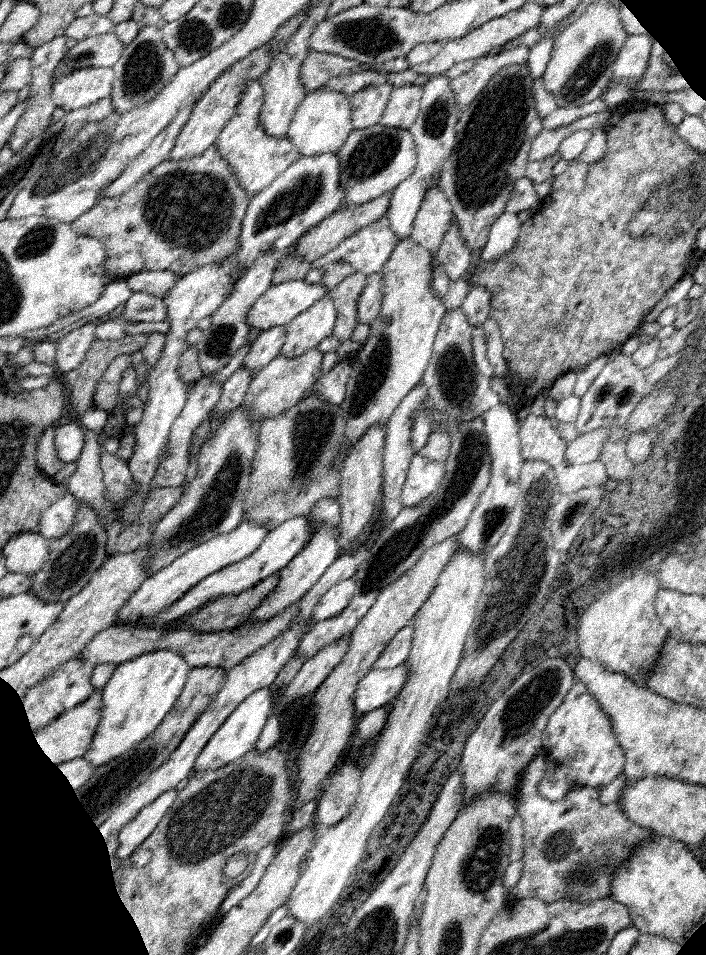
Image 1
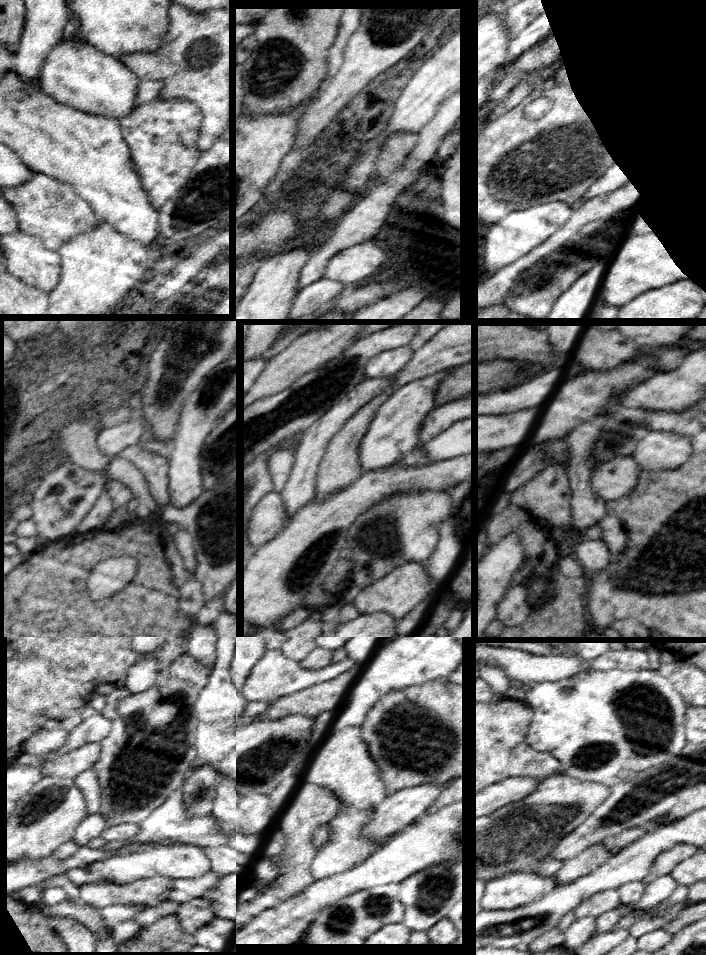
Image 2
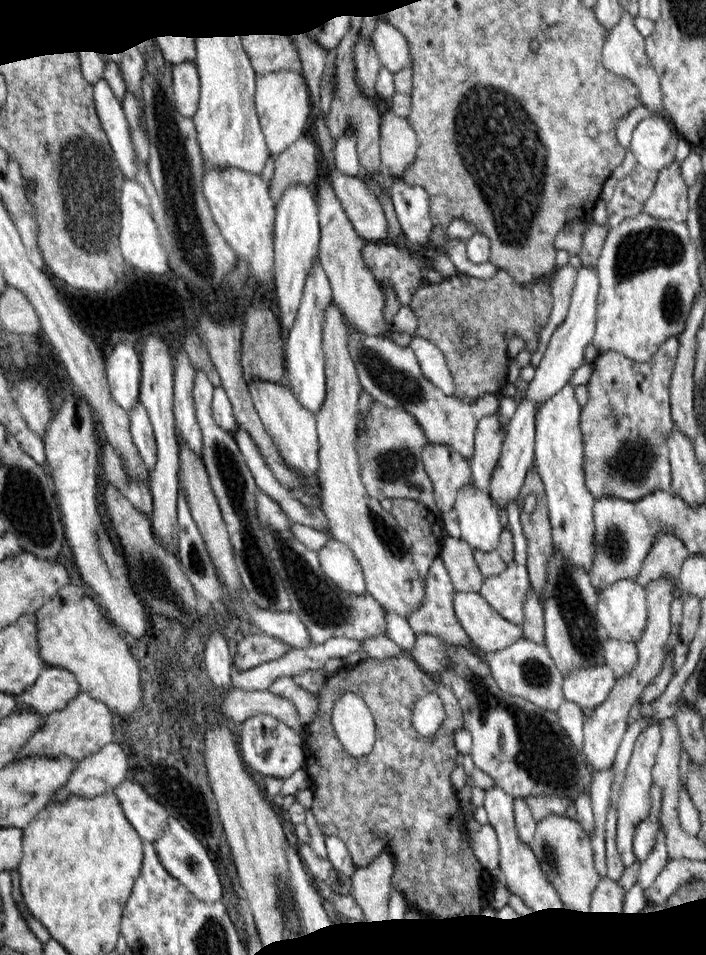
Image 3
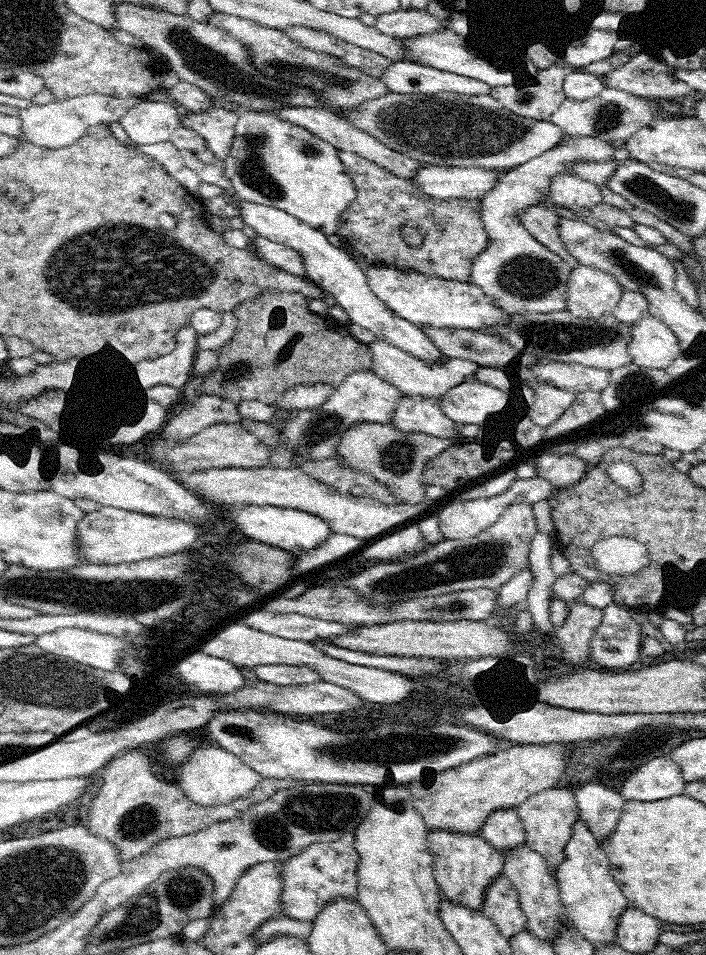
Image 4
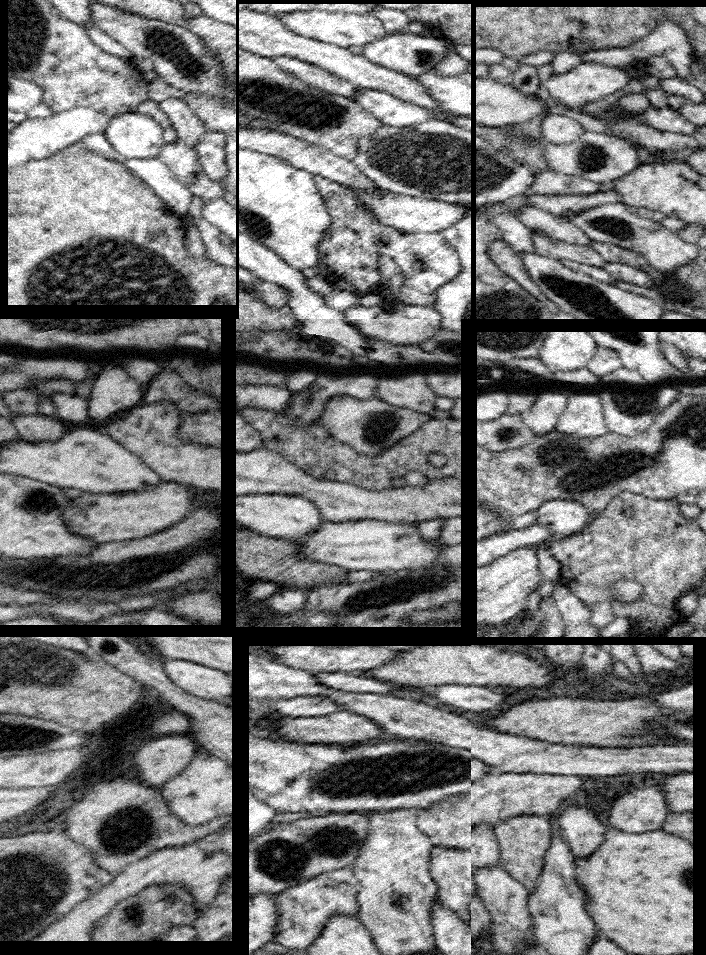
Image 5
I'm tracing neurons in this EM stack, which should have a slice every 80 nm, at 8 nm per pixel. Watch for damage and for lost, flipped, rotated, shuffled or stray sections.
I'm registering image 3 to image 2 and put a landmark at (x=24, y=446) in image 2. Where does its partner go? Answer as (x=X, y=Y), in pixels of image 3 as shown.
(x=203, y=768)

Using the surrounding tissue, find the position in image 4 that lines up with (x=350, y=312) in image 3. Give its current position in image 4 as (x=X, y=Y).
(x=231, y=461)

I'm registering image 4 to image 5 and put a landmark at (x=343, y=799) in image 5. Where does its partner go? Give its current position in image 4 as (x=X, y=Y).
(x=336, y=770)

